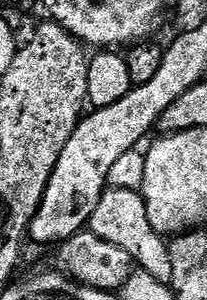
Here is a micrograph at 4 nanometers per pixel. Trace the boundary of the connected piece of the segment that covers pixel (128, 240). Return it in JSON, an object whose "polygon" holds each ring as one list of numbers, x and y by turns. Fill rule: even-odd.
{"polygon":[[106,189,101,195,95,212,89,218,88,229,103,240,107,240,132,254,140,269,151,272,160,282,172,283,173,265,166,239,151,228,147,220,145,197,136,190]]}

